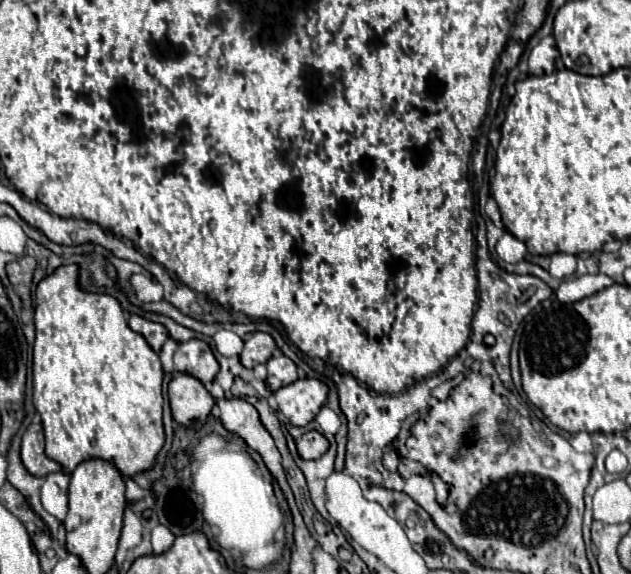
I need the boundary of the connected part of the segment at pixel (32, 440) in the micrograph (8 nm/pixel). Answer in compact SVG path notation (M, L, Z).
M31 424L21 442L21 458L27 470L35 476L47 476L51 472L59 472L61 464L51 460L45 454L45 436L43 436L43 426L41 424Z

